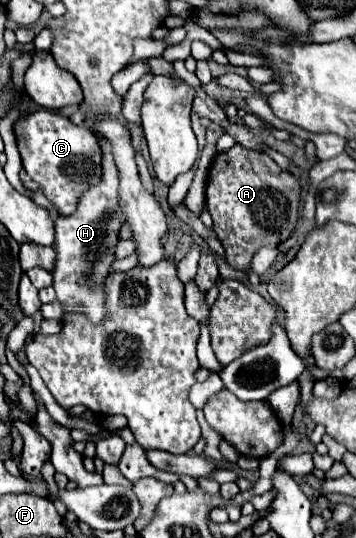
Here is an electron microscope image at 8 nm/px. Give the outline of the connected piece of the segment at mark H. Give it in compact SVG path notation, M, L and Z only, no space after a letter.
M99 139L103 151L103 179L99 185L91 187L79 201L79 207L73 215L57 217L55 227L55 251L57 261L53 269L53 287L57 299L65 305L65 313L81 311L93 323L99 323L105 317L105 291L103 281L109 275L109 267L115 261L113 249L117 245L117 233L123 225L123 215L119 209L119 177L113 163L111 145L105 139Z

